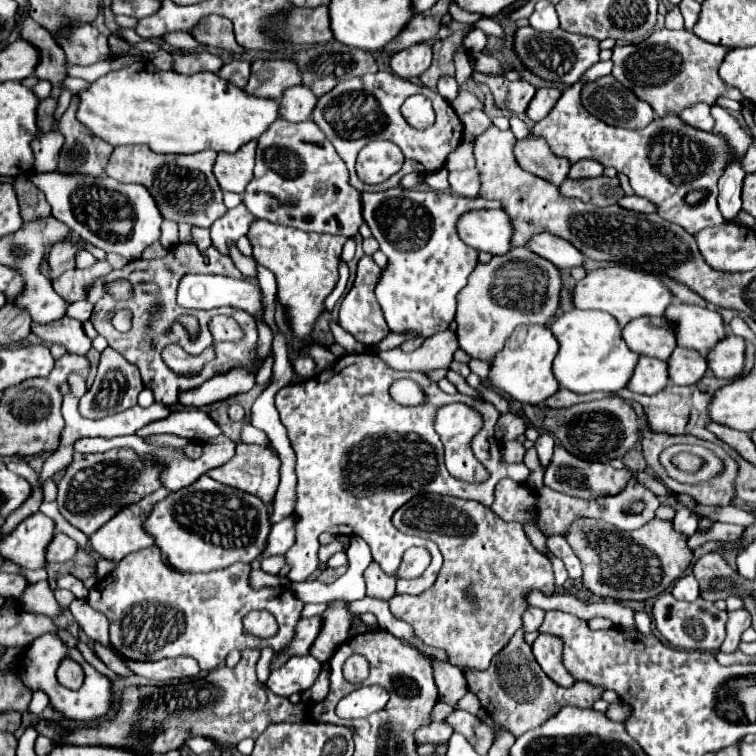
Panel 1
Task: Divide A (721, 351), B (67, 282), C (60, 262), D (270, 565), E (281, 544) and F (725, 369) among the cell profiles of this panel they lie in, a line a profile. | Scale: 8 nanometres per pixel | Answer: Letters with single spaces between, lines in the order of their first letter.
A F
B
C
D
E

